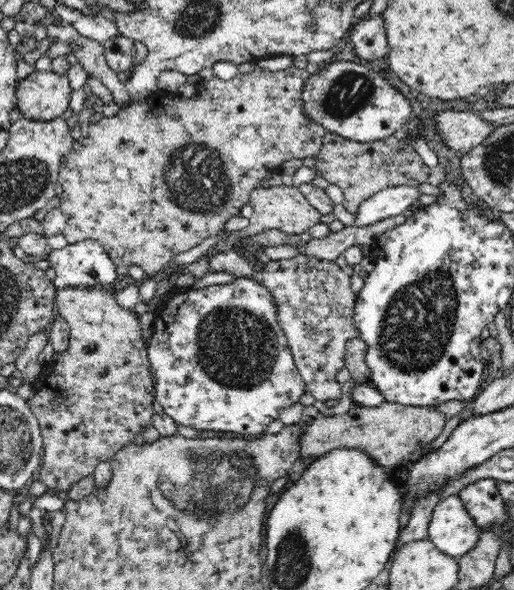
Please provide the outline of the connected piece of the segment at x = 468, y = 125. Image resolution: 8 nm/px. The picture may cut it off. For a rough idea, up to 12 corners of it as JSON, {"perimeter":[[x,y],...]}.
{"perimeter":[[443,110],[436,131],[449,150],[467,152],[495,129],[474,112]]}

